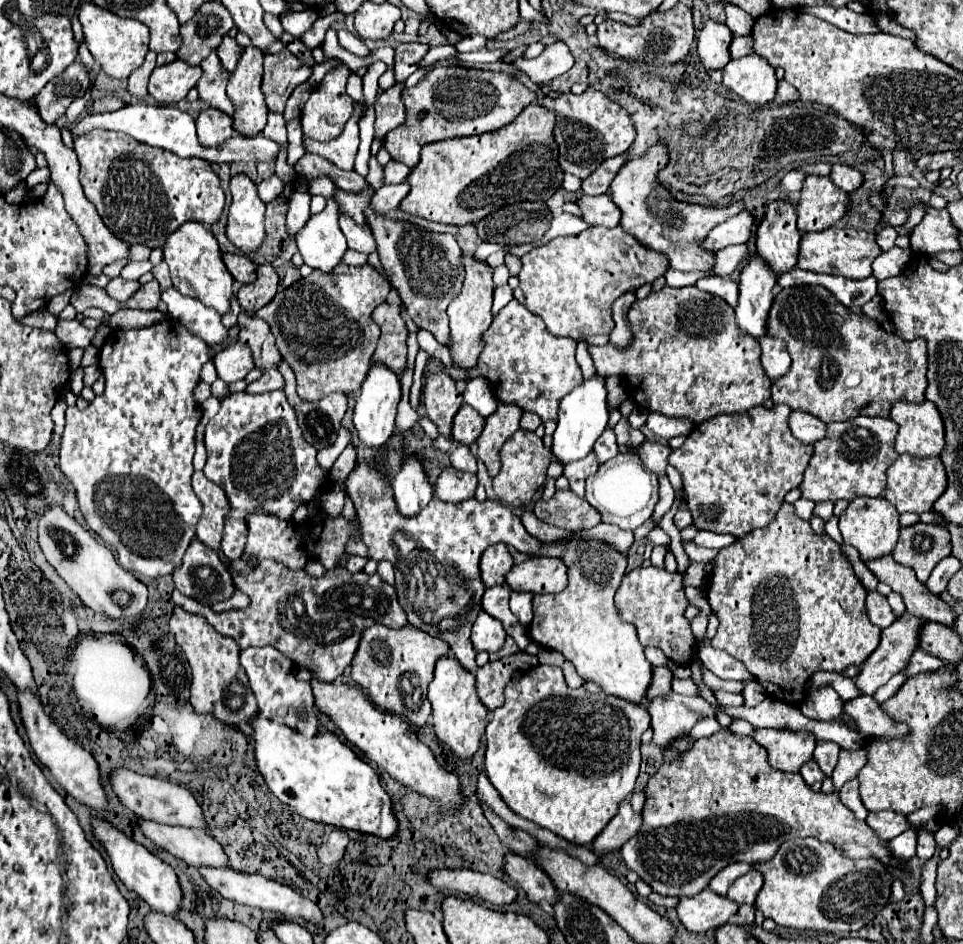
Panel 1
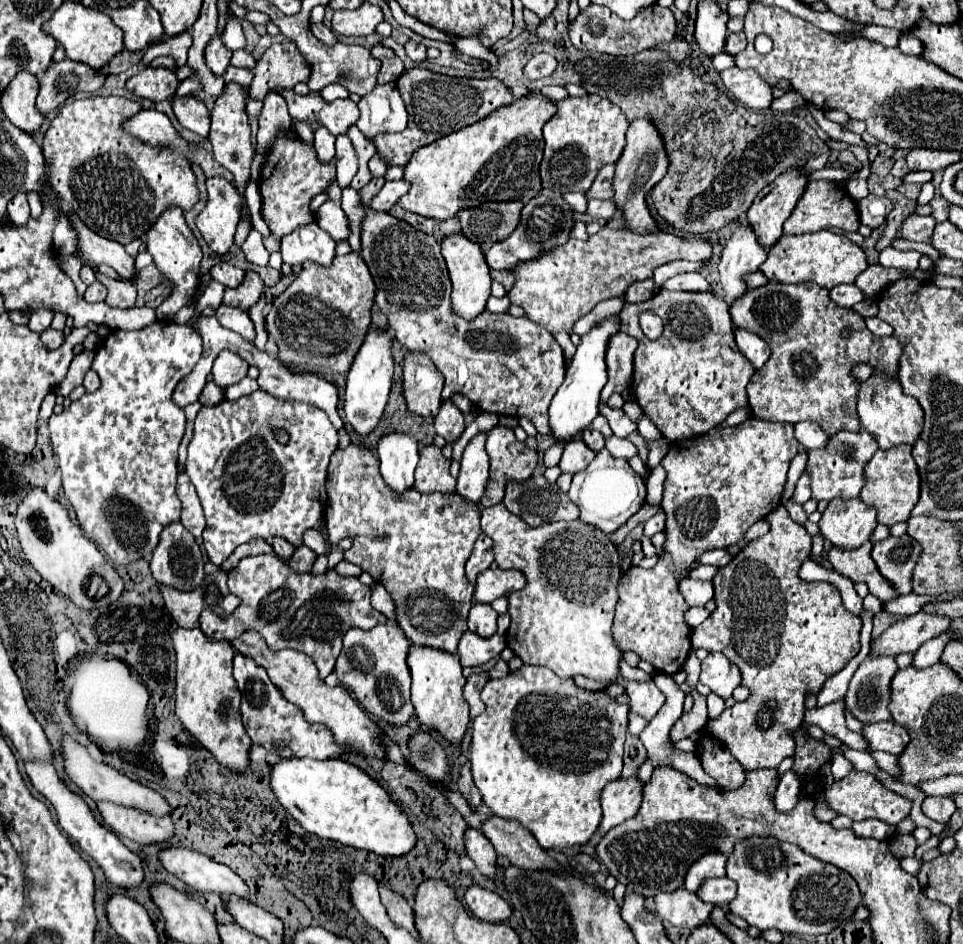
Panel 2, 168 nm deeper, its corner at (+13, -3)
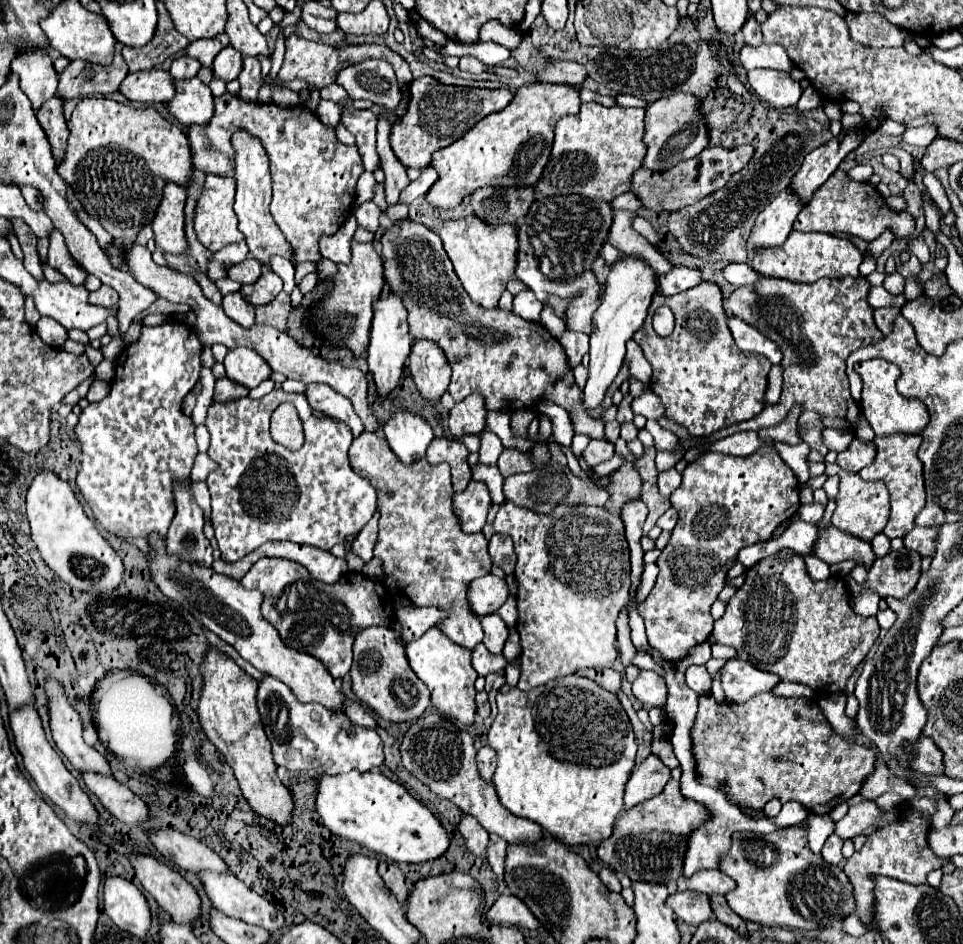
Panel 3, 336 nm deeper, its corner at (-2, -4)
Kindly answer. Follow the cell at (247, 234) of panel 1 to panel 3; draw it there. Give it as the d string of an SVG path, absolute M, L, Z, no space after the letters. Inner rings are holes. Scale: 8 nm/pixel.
M208 174L206 182L204 182L204 192L198 200L196 206L196 218L194 218L194 228L196 234L200 238L200 242L210 248L210 250L222 250L228 244L240 242L244 240L244 236L238 230L238 222L236 222L236 214L232 210L232 202L234 202L234 192L236 192L236 180L232 176L214 176Z

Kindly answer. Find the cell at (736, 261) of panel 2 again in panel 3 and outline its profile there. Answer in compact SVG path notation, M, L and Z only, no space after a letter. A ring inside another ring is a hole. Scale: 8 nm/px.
M788 190L780 192L756 218L752 234L748 236L748 258L758 254L758 250L774 250L786 242L792 232L792 224L802 210L796 194Z

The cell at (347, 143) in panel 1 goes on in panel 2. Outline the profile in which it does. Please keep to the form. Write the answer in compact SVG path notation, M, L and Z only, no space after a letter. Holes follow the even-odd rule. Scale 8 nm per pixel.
M337 137L337 183L345 189L357 173L357 155L349 137Z

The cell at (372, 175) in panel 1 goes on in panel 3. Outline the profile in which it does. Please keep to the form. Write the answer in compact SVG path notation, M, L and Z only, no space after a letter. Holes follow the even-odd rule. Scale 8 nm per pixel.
M392 204L388 206L388 210L384 212L392 222L398 222L398 220L406 220L408 218L408 206L402 206L402 204Z

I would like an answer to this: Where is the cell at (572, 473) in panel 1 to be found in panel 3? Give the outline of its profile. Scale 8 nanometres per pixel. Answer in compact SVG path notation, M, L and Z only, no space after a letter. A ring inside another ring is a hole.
M590 440L588 448L584 450L582 458L586 460L588 466L598 466L604 460L610 460L614 456L614 444L606 440Z

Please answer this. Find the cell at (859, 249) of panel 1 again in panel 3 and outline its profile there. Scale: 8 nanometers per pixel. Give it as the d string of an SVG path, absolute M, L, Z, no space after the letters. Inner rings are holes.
M792 232L788 240L784 242L782 248L778 250L762 250L760 254L754 256L752 268L758 270L762 276L774 276L774 278L784 278L792 282L816 282L818 278L860 278L858 266L862 264L864 254L848 240L848 238L838 238L834 234L822 234L822 232Z

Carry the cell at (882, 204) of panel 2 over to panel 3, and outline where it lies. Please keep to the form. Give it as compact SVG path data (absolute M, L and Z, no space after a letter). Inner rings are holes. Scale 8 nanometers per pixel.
M886 230L880 238L876 238L874 242L870 242L870 246L868 246L868 252L870 254L874 254L874 256L880 256L890 244L892 244L892 240L894 240L894 234L890 232L890 230Z

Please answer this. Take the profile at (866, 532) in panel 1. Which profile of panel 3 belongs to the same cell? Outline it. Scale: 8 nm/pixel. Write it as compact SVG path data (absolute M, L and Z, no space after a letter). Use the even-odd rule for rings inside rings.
M844 470L838 476L840 476L840 492L836 498L836 510L832 516L832 524L846 534L872 542L872 538L884 530L890 518L890 498L888 498L888 490L884 482L866 482L858 474L844 472Z

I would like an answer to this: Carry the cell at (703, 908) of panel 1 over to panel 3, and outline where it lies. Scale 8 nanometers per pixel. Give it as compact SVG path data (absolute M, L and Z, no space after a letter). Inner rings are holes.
M684 890L668 896L666 904L674 910L674 914L684 920L688 926L700 926L702 922L712 918L710 896L696 894L696 890Z

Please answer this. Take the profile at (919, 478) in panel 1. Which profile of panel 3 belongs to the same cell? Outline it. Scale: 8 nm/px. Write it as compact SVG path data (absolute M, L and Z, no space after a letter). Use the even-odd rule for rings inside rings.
M876 436L876 458L870 466L860 470L862 480L882 480L890 492L890 520L884 528L884 534L888 538L902 538L914 528L914 518L916 514L924 508L926 494L924 494L924 470L918 460L918 448L920 448L920 436Z

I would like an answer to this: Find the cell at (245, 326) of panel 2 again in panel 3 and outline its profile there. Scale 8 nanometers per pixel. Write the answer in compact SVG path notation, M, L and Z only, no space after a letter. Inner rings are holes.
M238 292L224 296L222 308L224 308L224 312L226 312L234 322L238 322L238 324L244 326L244 328L254 326L254 322L256 322L254 306L248 304L248 302L238 294Z

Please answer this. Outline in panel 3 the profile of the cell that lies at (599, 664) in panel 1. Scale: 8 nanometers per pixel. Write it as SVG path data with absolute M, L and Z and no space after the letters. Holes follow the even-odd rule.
M506 500L500 506L500 512L496 514L494 520L494 532L502 532L508 534L514 540L514 550L518 556L516 562L516 580L520 584L518 588L518 610L520 610L520 618L516 622L516 628L520 632L520 644L522 644L522 674L518 680L518 688L520 690L532 690L536 686L542 686L546 682L550 682L552 678L560 678L560 676L568 676L574 674L582 668L610 668L614 664L614 660L620 656L618 654L618 640L616 640L616 620L622 612L622 608L628 604L630 600L630 550L628 550L628 542L624 536L624 524L618 516L612 516L610 512L602 510L602 508L588 508L588 506L556 506L554 512L550 516L546 514L536 514L532 510L520 508L514 502Z

